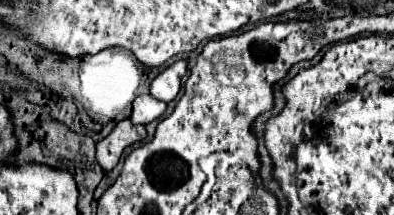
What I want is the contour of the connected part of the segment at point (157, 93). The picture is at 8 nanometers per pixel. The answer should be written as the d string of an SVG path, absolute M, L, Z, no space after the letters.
M181 59L181 61L175 61L173 65L169 65L165 71L161 71L153 83L151 83L151 93L153 97L169 103L177 97L179 93L179 87L181 87L181 77L187 73L187 65L189 61L187 59Z

